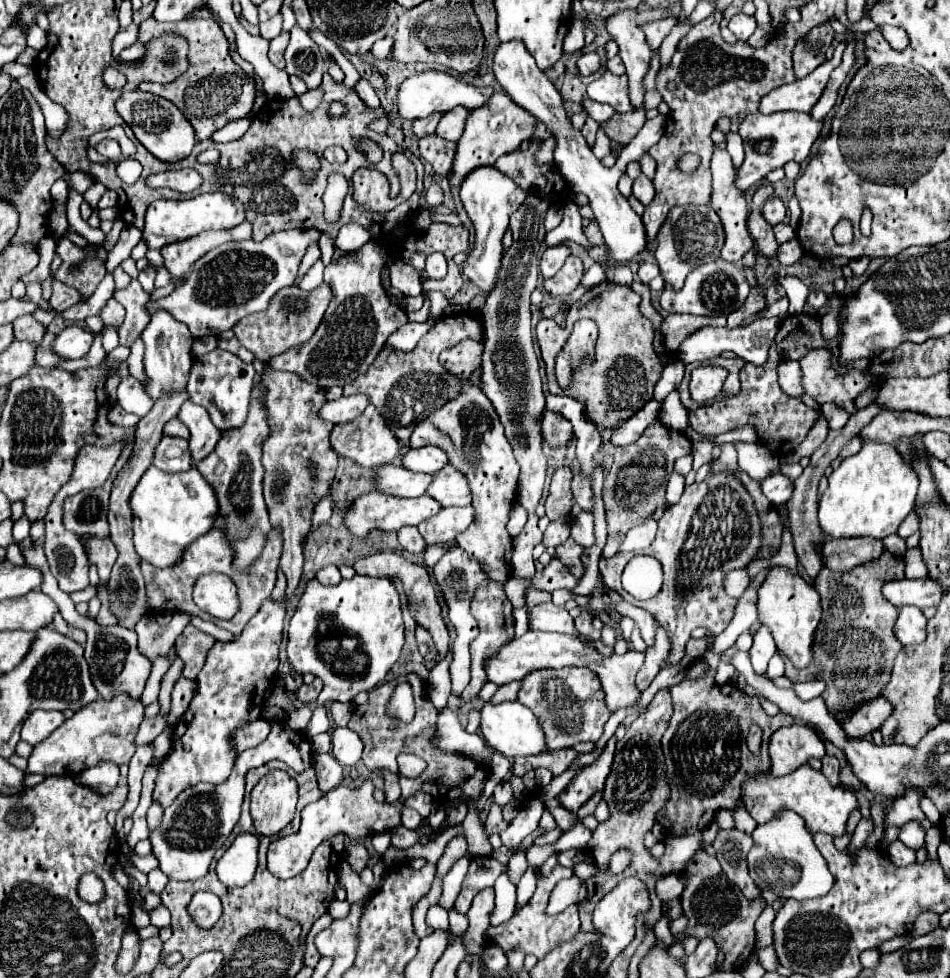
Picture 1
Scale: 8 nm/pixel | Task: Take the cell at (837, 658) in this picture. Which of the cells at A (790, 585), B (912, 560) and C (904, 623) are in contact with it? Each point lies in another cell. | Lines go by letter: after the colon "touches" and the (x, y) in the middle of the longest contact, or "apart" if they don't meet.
A: touches (814, 635)
B: touches (903, 567)
C: touches (893, 631)

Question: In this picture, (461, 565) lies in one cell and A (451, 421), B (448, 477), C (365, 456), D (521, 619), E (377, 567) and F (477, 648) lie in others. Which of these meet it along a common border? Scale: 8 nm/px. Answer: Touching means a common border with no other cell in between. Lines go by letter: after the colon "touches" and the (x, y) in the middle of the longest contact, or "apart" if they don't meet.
A: touches (474, 558)
B: apart
C: apart
D: apart
E: touches (433, 578)
F: touches (475, 635)

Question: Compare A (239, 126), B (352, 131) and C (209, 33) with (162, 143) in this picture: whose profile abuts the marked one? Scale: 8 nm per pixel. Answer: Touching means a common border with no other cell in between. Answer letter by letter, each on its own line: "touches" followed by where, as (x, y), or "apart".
A: apart
B: touches (191, 150)
C: touches (174, 105)

